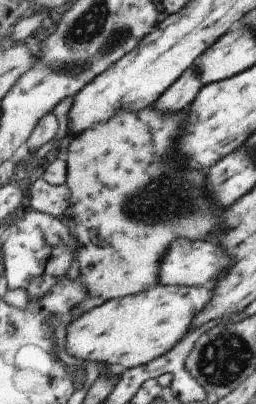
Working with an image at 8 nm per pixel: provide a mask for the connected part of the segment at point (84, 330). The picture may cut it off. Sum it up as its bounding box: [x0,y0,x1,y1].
[66,284,213,370]

